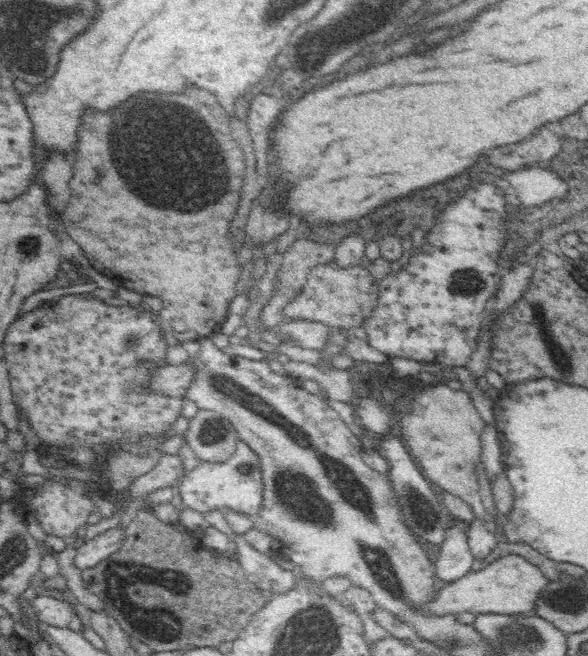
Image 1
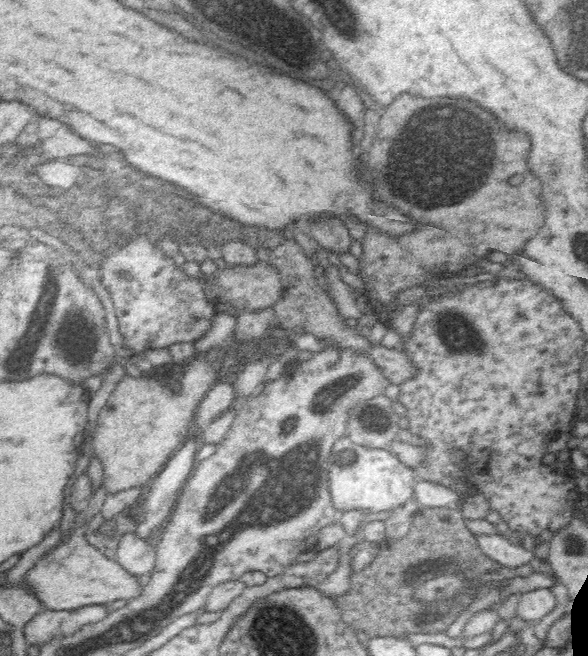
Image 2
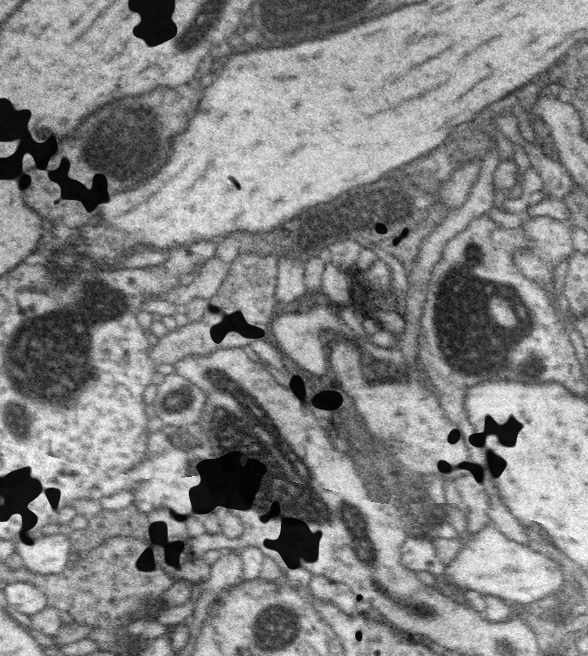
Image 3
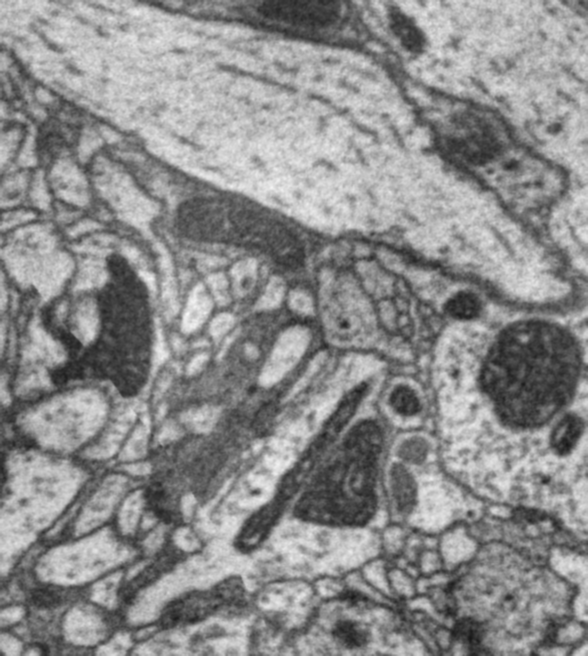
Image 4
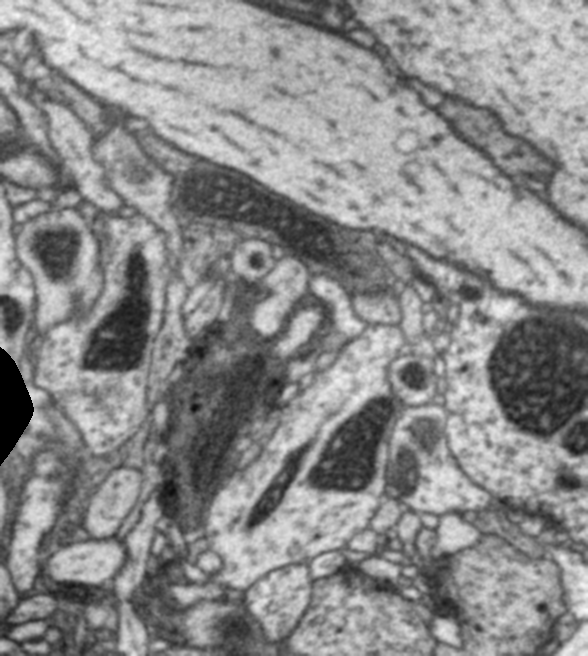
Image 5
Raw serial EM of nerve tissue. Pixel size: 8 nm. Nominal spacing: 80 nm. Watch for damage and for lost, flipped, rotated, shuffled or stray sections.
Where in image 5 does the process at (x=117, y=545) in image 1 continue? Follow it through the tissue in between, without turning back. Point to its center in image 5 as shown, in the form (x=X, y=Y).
(x=581, y=587)

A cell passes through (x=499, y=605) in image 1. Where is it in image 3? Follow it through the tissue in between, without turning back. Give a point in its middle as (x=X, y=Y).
(x=491, y=564)

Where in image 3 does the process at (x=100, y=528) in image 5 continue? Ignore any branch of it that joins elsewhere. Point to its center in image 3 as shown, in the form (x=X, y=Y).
(x=472, y=489)

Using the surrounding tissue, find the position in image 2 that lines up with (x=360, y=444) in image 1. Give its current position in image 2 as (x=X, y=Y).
(x=215, y=441)

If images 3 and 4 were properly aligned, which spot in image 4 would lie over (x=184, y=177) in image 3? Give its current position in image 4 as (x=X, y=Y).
(x=397, y=177)

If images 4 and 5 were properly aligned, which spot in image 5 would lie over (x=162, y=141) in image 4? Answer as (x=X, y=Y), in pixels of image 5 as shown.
(x=152, y=125)

